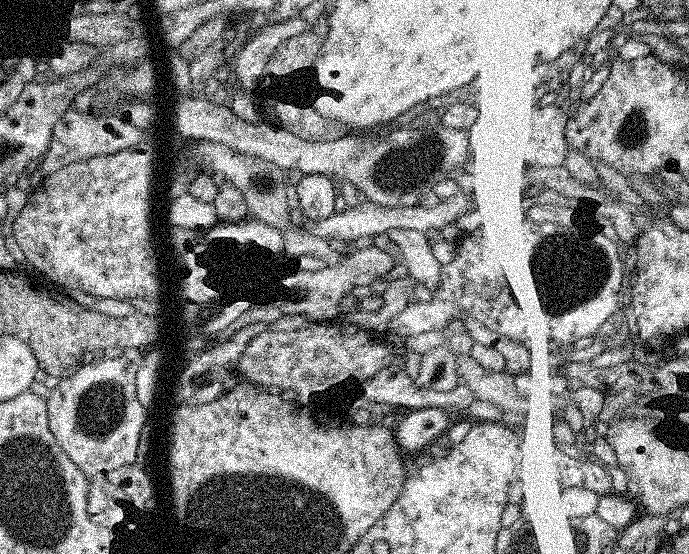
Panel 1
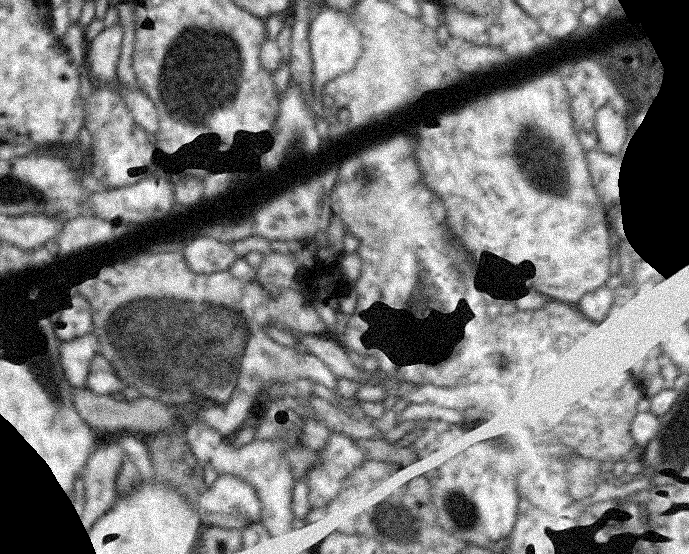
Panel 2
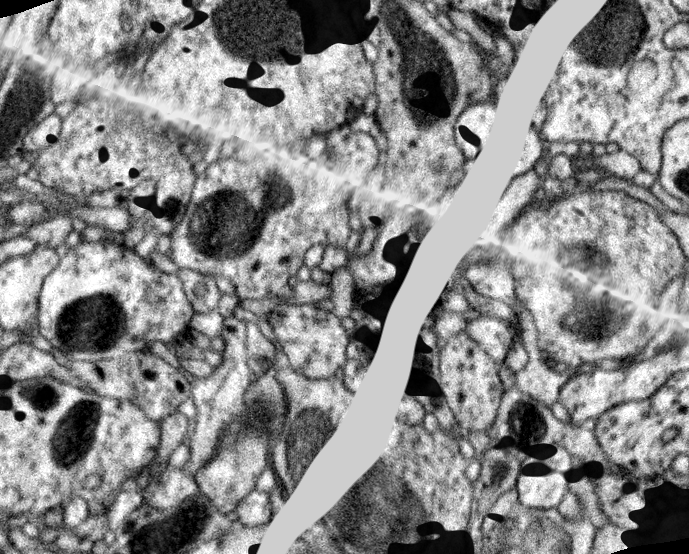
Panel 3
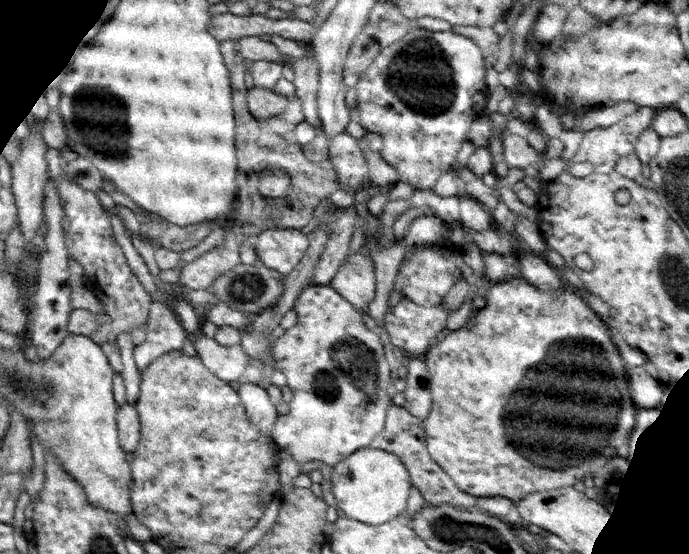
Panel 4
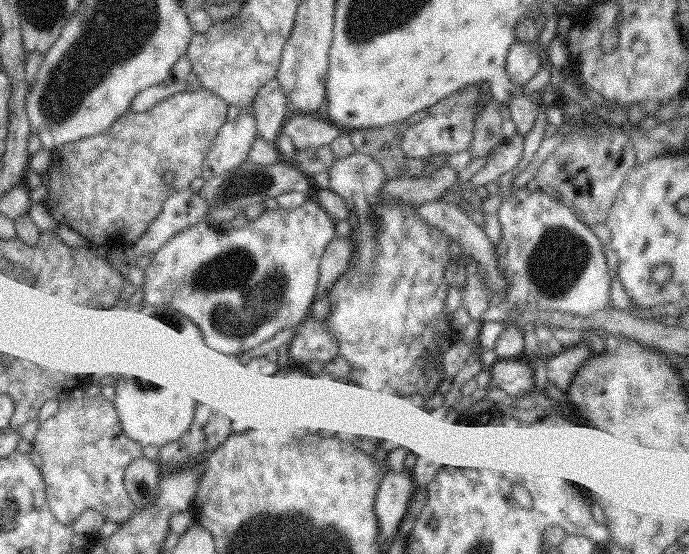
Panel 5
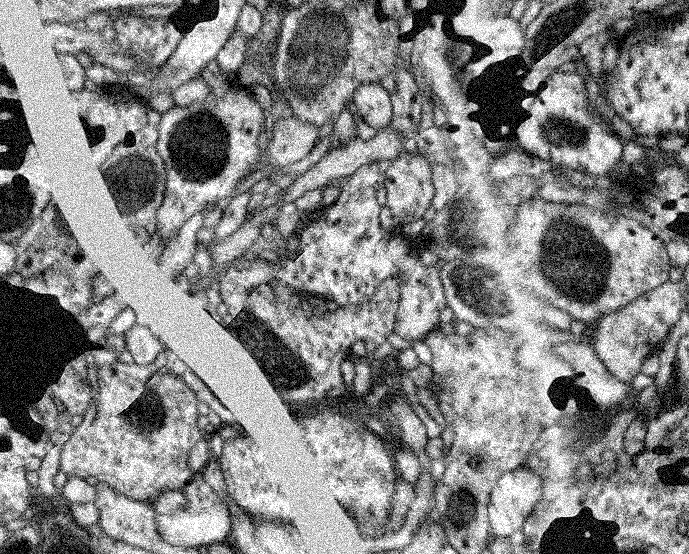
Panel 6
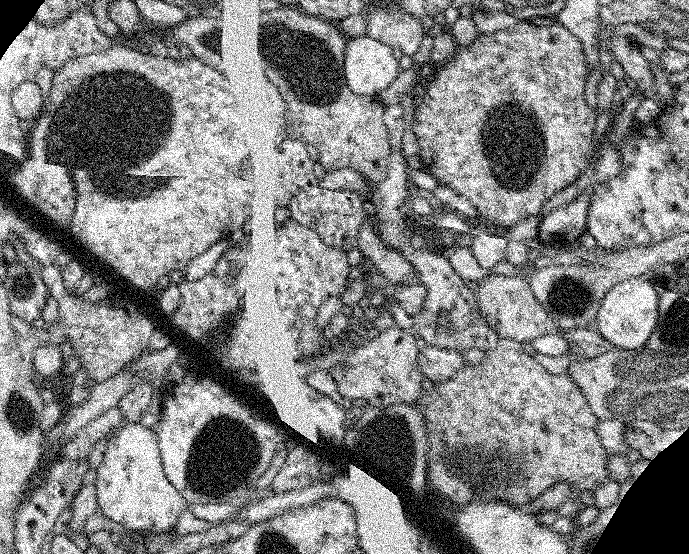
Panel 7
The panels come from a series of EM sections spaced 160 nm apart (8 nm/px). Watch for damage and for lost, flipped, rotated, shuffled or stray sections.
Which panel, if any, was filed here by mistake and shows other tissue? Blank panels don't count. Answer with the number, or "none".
none

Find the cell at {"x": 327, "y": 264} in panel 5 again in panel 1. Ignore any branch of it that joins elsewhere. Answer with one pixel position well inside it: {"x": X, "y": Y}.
{"x": 304, "y": 292}

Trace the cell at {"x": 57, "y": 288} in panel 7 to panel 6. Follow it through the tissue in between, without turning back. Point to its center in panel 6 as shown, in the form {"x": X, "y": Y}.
{"x": 134, "y": 438}

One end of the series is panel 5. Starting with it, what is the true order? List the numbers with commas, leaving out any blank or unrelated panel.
5, 4, 1, 7, 3, 2, 6

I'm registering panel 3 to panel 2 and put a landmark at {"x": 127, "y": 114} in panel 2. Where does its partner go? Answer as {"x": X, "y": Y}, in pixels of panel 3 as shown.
{"x": 613, "y": 367}

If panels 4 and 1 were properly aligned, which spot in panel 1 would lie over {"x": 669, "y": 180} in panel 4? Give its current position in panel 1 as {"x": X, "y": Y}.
{"x": 528, "y": 544}

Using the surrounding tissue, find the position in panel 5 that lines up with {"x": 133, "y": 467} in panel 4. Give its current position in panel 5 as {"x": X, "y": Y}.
{"x": 97, "y": 122}

